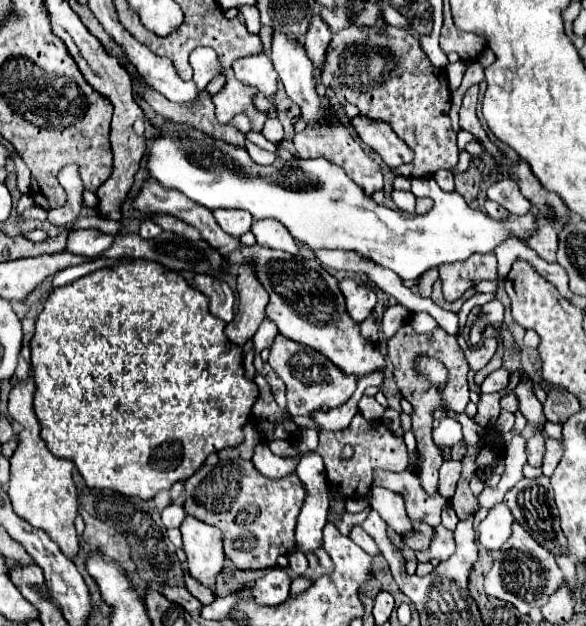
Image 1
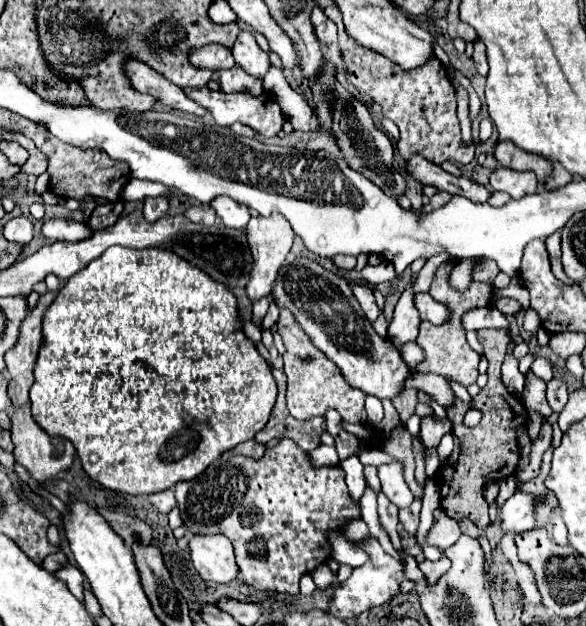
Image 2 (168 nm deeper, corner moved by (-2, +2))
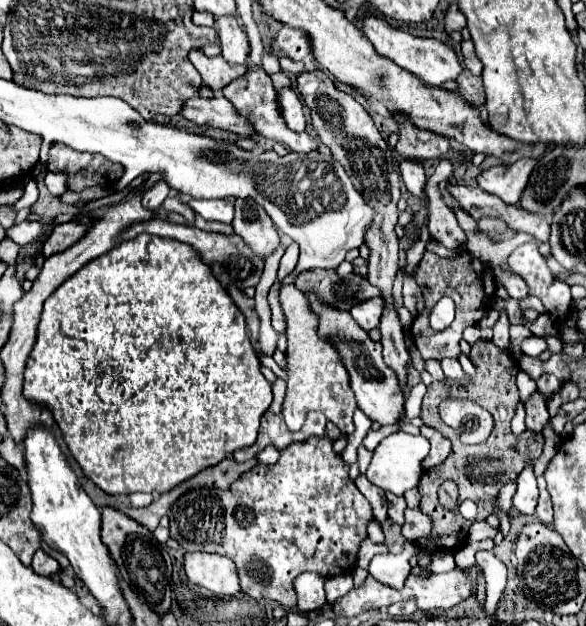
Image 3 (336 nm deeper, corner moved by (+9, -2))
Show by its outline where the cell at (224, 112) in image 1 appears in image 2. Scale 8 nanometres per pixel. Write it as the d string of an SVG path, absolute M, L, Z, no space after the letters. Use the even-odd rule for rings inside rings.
M234 65L232 69L226 69L226 71L218 71L218 83L220 83L222 91L226 91L226 93L250 91L252 95L260 95L264 91L262 79L244 73L244 69L240 69L238 65Z

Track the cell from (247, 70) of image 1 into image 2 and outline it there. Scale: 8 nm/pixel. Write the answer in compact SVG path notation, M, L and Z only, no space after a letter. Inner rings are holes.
M240 31L236 37L236 43L232 47L232 55L236 59L236 65L240 65L246 73L254 77L264 77L266 71L270 69L270 59L268 53L264 53L254 35L250 31Z

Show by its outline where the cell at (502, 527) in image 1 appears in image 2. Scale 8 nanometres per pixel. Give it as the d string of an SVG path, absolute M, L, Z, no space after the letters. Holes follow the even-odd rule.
M516 491L500 509L500 525L506 533L532 529L532 525L536 525L536 497L532 497L532 493Z

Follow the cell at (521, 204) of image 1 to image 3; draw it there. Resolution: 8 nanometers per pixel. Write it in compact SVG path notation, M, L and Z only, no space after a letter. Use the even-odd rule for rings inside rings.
M521 159L521 161L513 163L513 167L497 165L497 167L483 171L477 177L477 183L483 191L497 195L505 203L515 205L521 199L521 193L527 185L527 179L529 179L529 173L533 167L535 167L533 159Z

